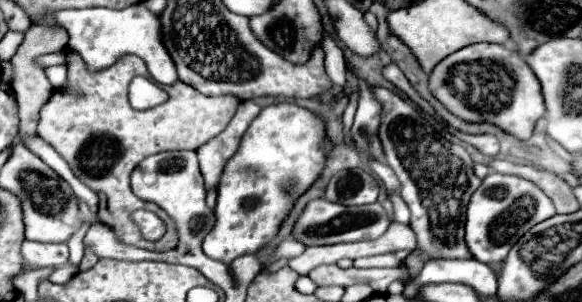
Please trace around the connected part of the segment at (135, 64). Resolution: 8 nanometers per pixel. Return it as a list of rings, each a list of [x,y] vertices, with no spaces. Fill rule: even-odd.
[[[69,53],[69,81],[66,87],[56,89],[39,112],[37,133],[44,141],[73,167],[73,173],[91,187],[99,197],[99,217],[109,225],[117,237],[129,245],[145,249],[171,249],[179,243],[175,223],[155,203],[139,199],[129,185],[131,171],[149,155],[163,149],[199,149],[199,145],[213,139],[227,127],[239,99],[233,95],[207,97],[197,89],[177,81],[169,87],[169,99],[147,111],[135,111],[127,101],[127,87],[135,75],[148,76],[143,59],[125,55],[113,67],[89,73],[77,53]],[[135,209],[149,209],[157,213],[169,231],[159,241],[147,241],[133,223],[131,213]]]

